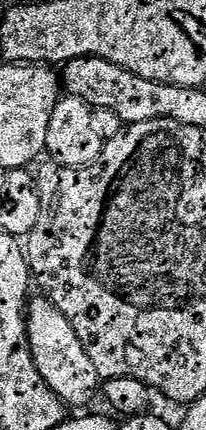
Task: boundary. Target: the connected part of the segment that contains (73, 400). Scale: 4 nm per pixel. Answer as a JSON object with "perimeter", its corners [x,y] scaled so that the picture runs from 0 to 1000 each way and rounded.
{"perimeter":[[[155,700],[131,733],[131,788],[160,837],[228,900],[330,947],[432,942],[442,914],[485,905],[490,872],[461,840],[422,826],[422,812],[350,763],[345,747],[243,702]]]}

